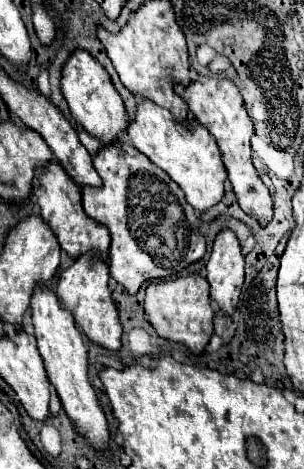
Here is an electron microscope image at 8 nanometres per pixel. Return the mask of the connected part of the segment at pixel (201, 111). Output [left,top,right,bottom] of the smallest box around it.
[175,76,273,226]

